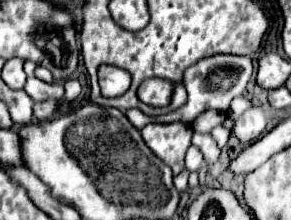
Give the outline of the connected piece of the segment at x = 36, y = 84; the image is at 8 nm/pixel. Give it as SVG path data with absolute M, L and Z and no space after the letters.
M30 77L26 81L24 91L36 103L48 101L48 99L62 99L64 97L64 87L60 83L44 83L44 81L36 79L36 77Z

